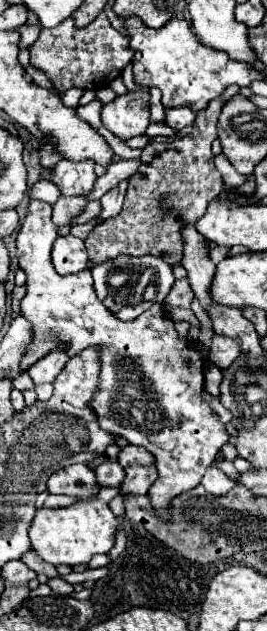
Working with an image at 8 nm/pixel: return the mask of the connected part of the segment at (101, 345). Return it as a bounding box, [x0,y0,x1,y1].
[17,200,229,520]

